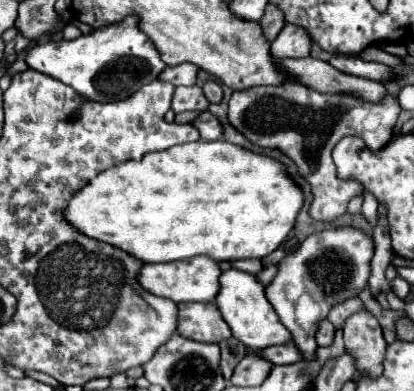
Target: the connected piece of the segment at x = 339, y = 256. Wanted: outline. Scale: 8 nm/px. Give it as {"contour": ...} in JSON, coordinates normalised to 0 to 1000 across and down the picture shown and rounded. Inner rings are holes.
{"contour":[[[812,583],[812,588],[783,588],[768,598],[744,604],[734,619],[720,624],[700,650],[686,655],[686,665],[671,675],[667,711],[647,726],[643,752],[652,777],[662,783],[667,803],[676,808],[681,829],[705,849],[705,870],[715,890],[729,905],[729,921],[749,926],[763,916],[763,870],[758,849],[763,839],[734,844],[720,834],[710,788],[729,752],[749,752],[773,777],[773,813],[787,813],[792,788],[821,767],[836,767],[841,757],[865,757],[870,742],[884,731],[894,706],[894,665],[903,655],[903,624],[899,614],[860,588],[860,583]]]}

